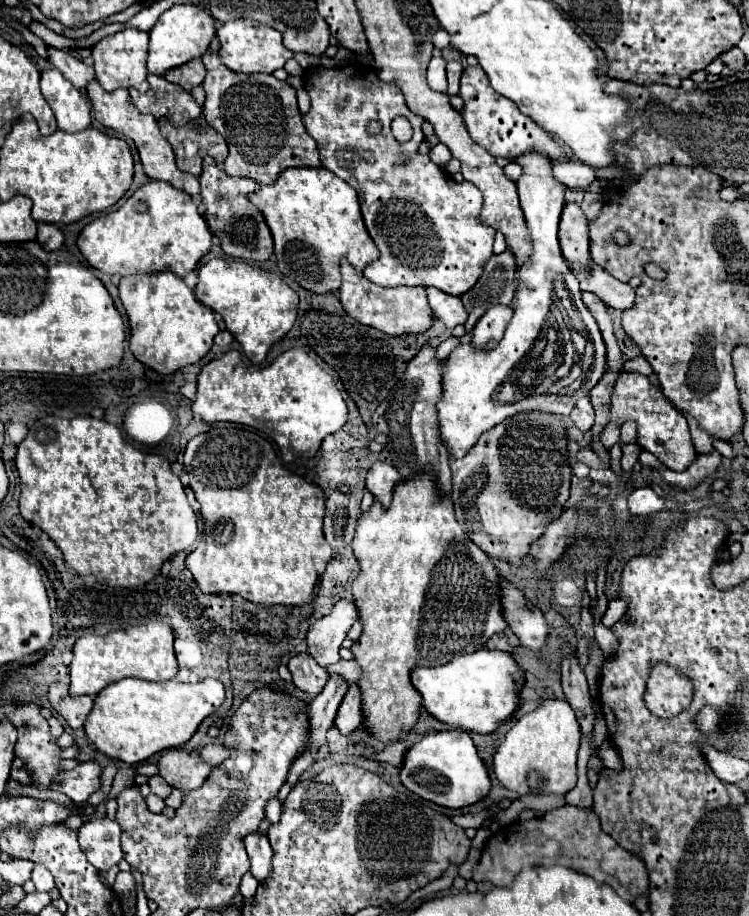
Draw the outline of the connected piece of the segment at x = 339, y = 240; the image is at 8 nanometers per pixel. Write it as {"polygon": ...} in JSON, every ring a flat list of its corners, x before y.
{"polygon":[[288,168,278,176,278,182,270,186,260,186,256,192,248,196,248,200,264,214,272,238,274,238,274,256,278,268,288,278,296,280,302,288,312,292,332,292,340,288,340,258,348,256,348,262,362,272,364,266,378,258,378,248,364,228,364,220,360,214,360,204,356,198,356,190,346,184,342,178,334,176,326,168]]}

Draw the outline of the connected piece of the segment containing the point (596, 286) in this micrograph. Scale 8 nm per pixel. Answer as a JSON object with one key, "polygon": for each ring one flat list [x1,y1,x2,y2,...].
{"polygon":[[570,264,570,270,580,280,580,290,594,292,596,296,602,298,606,306,618,308,618,310,628,310,634,306,634,288,630,284,616,280,614,276,604,272,600,266,592,264,592,270,588,274,584,274,580,266,572,266,572,264]]}

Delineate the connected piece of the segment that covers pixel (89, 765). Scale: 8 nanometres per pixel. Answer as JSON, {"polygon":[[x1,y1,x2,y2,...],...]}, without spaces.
{"polygon":[[80,762,74,770,62,770,52,780,52,790,58,790,72,798,76,804,88,800,100,788,100,766,94,762]]}

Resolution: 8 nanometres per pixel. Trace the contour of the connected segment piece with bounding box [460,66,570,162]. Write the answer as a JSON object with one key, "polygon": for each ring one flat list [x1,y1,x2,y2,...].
{"polygon":[[466,66,464,68,462,80,460,80,460,98,464,100,464,108,460,114,462,114,462,120,466,124,470,138,476,140,476,144,486,148,490,154,502,156,508,160,516,160,516,158,524,156,526,152,534,150,534,152,550,158,552,162,570,160,564,146,560,146,534,120,530,120,526,114,522,114,518,110,518,106,512,104,512,100,508,100,502,94,492,90,486,72,480,66]]}

